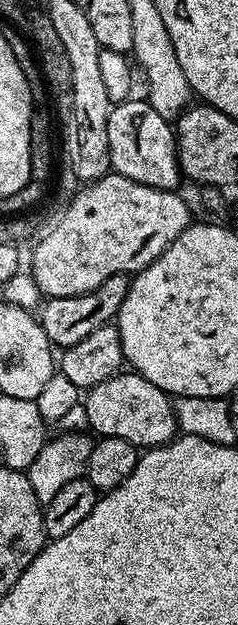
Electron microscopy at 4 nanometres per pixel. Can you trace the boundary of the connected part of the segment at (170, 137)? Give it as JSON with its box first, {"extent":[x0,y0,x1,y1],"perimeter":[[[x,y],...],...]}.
{"extent":[107,97,181,191],"perimeter":[[[132,97],[112,106],[107,122],[109,133],[109,157],[111,158],[111,171],[121,177],[129,177],[129,181],[137,181],[141,185],[149,185],[153,189],[162,191],[175,191],[178,188],[181,172],[179,169],[179,148],[175,141],[172,124],[153,105],[143,97]]]}

